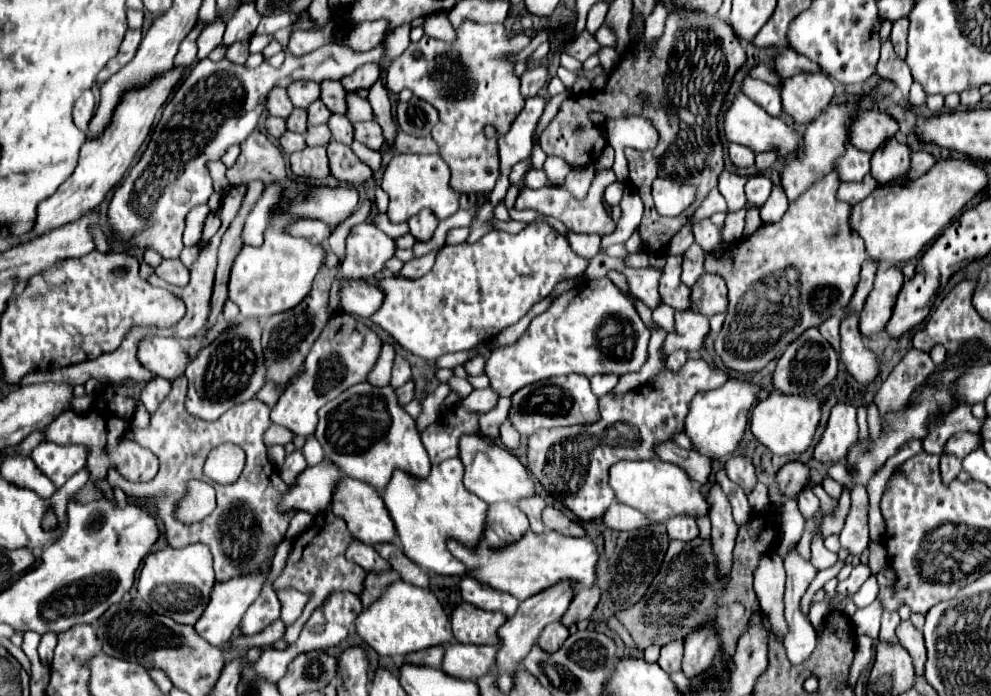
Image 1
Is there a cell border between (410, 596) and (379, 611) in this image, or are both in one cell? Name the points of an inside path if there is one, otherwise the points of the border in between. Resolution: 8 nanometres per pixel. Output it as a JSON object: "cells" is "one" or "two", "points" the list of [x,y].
{"cells":"one","points":[[394,598]]}

